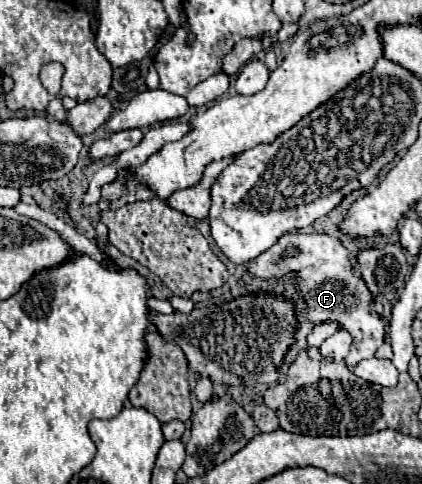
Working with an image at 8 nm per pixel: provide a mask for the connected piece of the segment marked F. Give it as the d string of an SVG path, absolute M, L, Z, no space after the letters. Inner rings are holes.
M298 231L286 233L276 241L276 245L272 245L268 251L264 251L254 261L246 263L246 271L250 273L250 277L260 277L260 279L270 279L270 277L280 279L284 275L294 275L294 287L298 289L300 297L306 301L308 321L312 325L340 323L342 329L346 329L352 335L350 357L346 357L346 363L350 367L362 359L374 357L376 349L382 345L384 323L378 315L370 313L370 305L374 301L374 295L368 291L364 279L354 275L354 261L338 237L332 237L326 233L316 233L316 231L312 231L312 233L298 233ZM290 243L298 245L300 251L304 251L306 255L278 261L280 253Z

